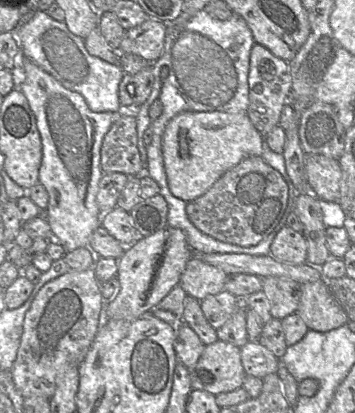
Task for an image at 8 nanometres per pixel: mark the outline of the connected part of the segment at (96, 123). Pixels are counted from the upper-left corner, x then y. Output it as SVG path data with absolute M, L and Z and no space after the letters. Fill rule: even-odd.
M21 52L16 72L18 74L16 88L20 88L25 94L36 117L36 125L41 137L42 160L38 182L48 193L47 221L51 228L51 235L67 251L88 247L92 233L101 226L103 214L96 202L99 182L104 174L100 164L101 146L112 124L121 117L121 106L115 113L91 111L82 95L65 88L31 59L21 56Z

